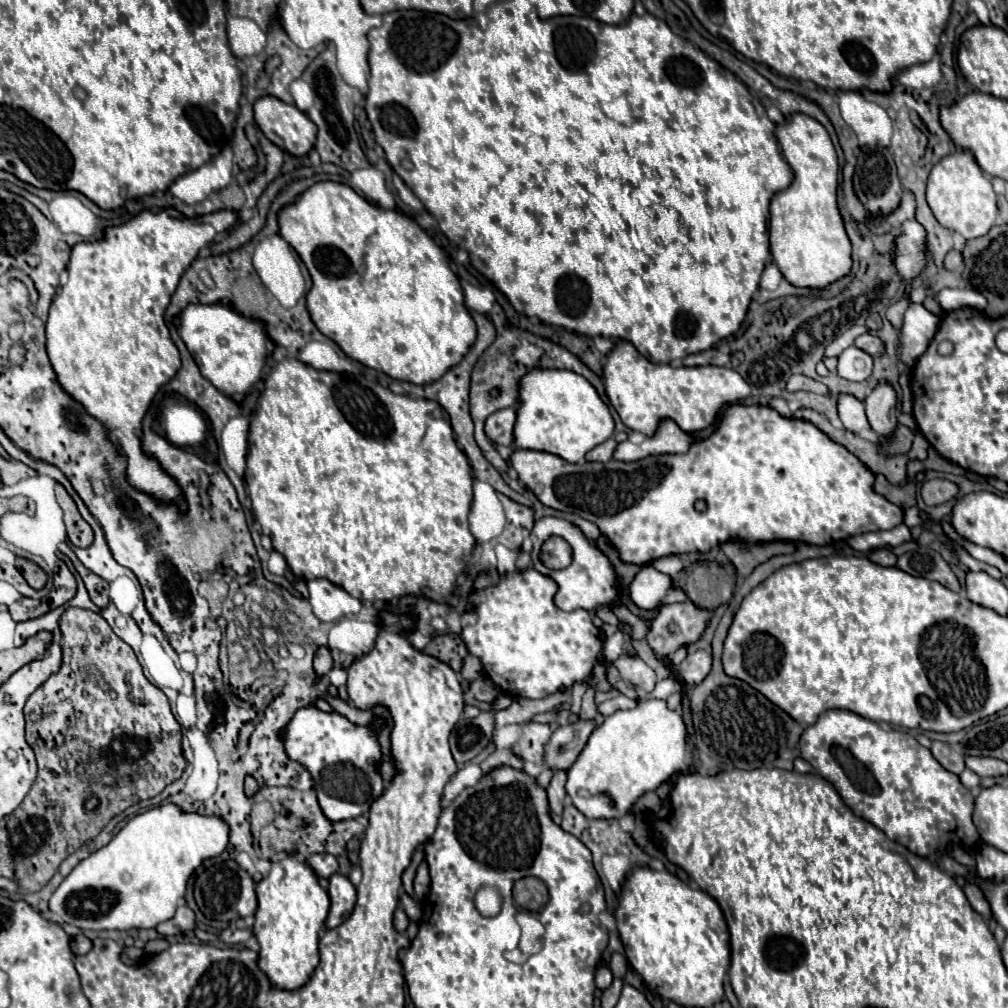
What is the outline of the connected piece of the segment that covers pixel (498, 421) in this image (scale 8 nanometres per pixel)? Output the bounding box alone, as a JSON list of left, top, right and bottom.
[486,409,516,445]

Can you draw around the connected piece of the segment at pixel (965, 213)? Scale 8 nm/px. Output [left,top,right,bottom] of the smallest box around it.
[926,149,998,239]

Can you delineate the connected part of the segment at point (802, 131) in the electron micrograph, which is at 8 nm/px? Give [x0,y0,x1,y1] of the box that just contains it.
[770,115,852,291]

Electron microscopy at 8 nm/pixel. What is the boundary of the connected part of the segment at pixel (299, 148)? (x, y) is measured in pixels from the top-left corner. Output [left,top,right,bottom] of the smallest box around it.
[254,97,316,157]

